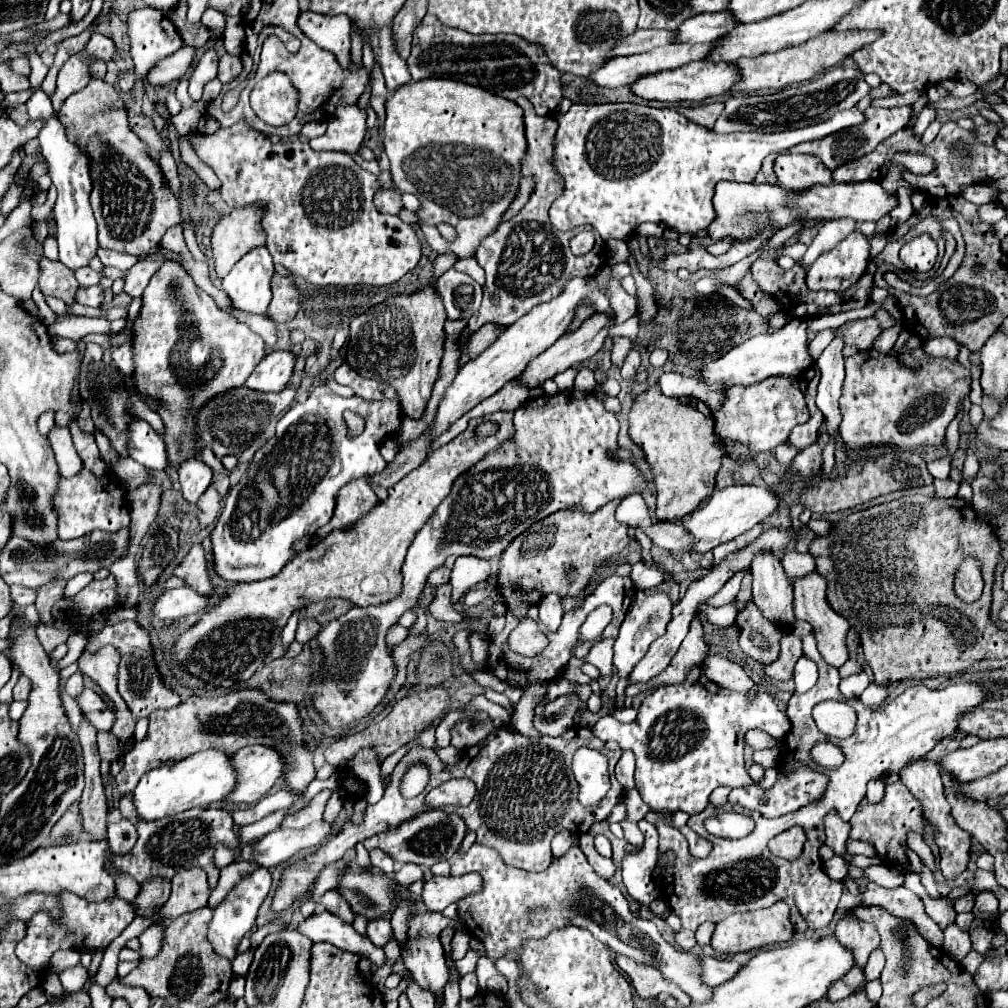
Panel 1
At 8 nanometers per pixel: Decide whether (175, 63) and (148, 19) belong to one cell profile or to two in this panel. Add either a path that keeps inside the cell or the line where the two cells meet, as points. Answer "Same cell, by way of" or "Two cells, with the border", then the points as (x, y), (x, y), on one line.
Two cells, with the border (145, 78), (145, 75), (160, 60), (170, 56), (170, 54), (173, 54), (185, 45)

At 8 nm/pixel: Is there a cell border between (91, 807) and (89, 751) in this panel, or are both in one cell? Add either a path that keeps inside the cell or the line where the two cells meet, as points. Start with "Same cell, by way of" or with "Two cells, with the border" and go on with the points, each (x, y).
Same cell, by way of (96, 790)

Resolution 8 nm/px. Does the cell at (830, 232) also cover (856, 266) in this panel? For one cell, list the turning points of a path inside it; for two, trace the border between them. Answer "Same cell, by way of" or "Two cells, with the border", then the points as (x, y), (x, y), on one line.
Two cells, with the border (807, 271), (822, 254), (833, 250), (842, 240), (845, 240), (858, 228)

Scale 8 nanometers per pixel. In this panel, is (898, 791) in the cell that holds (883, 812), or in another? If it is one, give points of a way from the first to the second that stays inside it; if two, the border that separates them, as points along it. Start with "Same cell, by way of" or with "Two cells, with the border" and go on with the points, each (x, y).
Same cell, by way of (891, 800)

